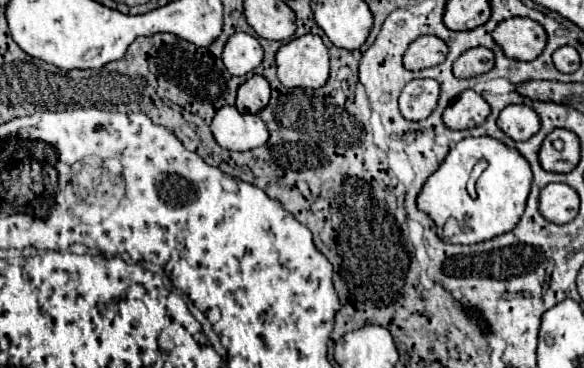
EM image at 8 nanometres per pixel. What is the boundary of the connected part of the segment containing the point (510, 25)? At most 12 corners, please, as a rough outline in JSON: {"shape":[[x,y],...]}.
{"shape":[[531,18],[501,22],[493,38],[505,56],[535,60],[547,44]]}

